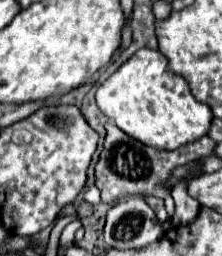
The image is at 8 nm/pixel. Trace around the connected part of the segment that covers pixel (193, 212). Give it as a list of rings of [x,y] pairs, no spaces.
[[[180,182],[180,184],[174,186],[172,198],[174,198],[174,202],[176,202],[176,214],[174,214],[174,218],[178,218],[180,222],[188,224],[188,222],[192,222],[192,220],[198,216],[200,204],[194,202],[194,200],[188,196],[188,192],[186,192],[186,182]]]

